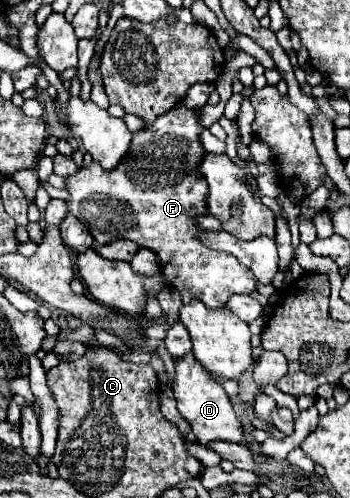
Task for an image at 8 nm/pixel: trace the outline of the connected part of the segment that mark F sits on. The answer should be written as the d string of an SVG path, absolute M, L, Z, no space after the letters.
M183 104L175 106L175 110L169 110L151 126L133 134L127 158L123 158L115 170L103 170L99 164L91 164L89 168L81 168L77 174L65 178L65 190L69 192L67 210L75 214L79 222L85 222L97 246L115 240L133 240L155 252L167 284L179 290L183 302L185 296L191 296L199 298L207 308L221 308L233 294L253 294L255 276L247 266L241 266L235 256L205 248L199 239L200 225L195 218L207 214L207 182L203 182L203 174L199 174L199 162L205 156L205 148L199 140L201 132L201 112L189 110Z

